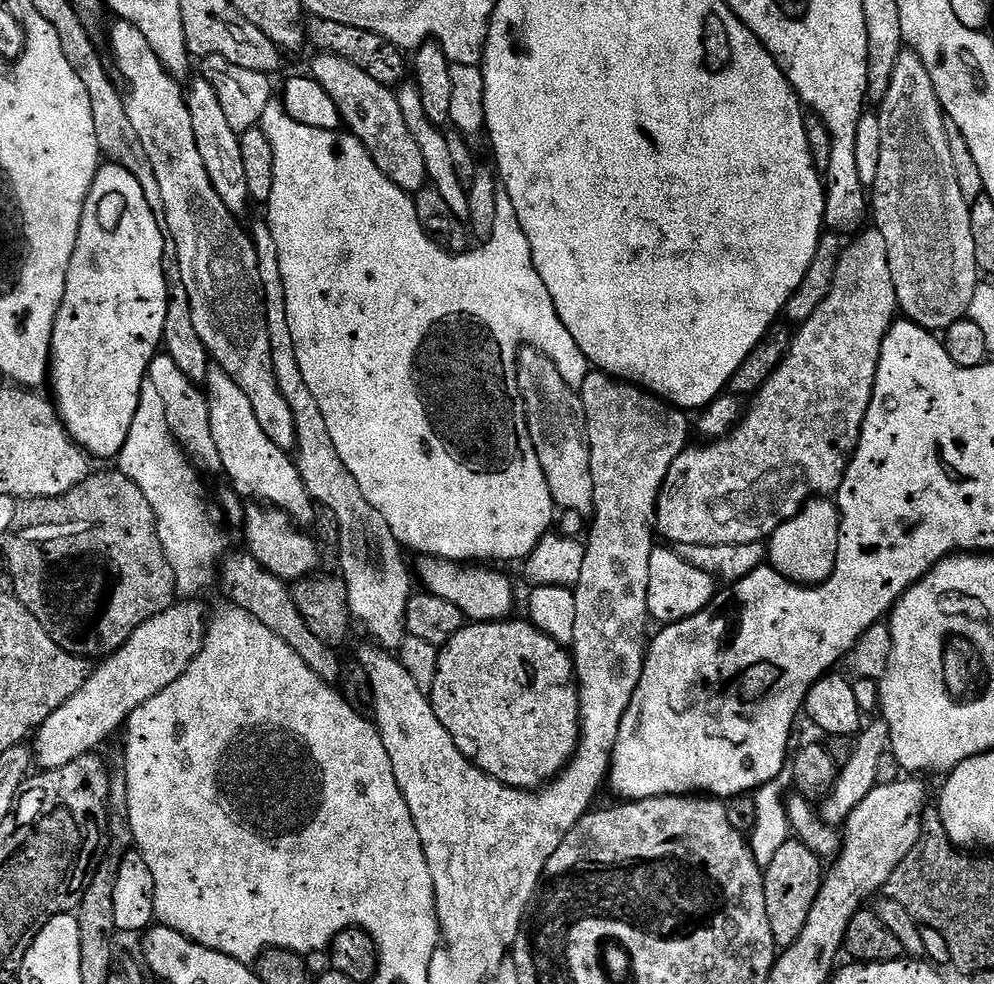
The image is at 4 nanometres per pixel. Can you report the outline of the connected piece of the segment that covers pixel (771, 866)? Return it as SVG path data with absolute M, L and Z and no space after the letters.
M790 838L763 869L766 918L770 918L770 930L774 933L777 949L794 946L798 934L802 934L802 926L806 926L806 918L810 918L810 906L814 906L814 898L818 898L820 883L826 875L820 864L821 857L815 856L801 840Z

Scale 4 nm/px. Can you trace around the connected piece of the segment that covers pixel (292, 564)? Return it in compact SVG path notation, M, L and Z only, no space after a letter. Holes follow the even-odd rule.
M252 506L245 511L244 540L249 556L257 560L270 574L274 574L285 582L303 580L305 576L313 575L320 564L320 552L317 541L307 531L301 530L291 516L271 506ZM317 548L317 549L316 549Z

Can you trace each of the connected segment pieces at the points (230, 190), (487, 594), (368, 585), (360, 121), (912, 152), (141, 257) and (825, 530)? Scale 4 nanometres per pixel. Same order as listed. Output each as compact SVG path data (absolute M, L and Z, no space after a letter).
M197 78L192 84L192 89L187 89L186 99L190 110L190 122L194 122L194 139L198 141L198 154L202 154L202 162L206 162L206 174L210 174L214 190L218 190L218 198L226 202L226 210L230 210L237 218L243 217L243 212L247 210L248 204L250 205L250 197L239 135L230 130L230 122L226 122L226 114L218 102L218 94L208 80Z
M424 558L419 561L420 564L420 576L418 572L418 580L422 583L423 591L432 592L438 598L446 598L446 602L454 602L458 606L458 610L462 610L462 614L467 618L469 621L472 622L487 622L489 620L507 620L509 617L513 615L512 607L516 604L516 592L512 589L512 584L510 581L507 580L506 577L503 576L500 572L495 572L495 567L492 566L465 566L463 563L454 561L454 560L437 560L435 558Z
M267 223L251 225L250 235L256 253L258 254L258 270L262 274L262 290L264 291L264 301L266 302L266 326L270 330L270 350L272 351L272 365L274 366L274 378L278 382L278 388L282 390L282 396L286 398L286 406L290 406L290 414L294 414L294 430L296 431L296 447L294 449L294 459L296 469L300 471L302 482L306 486L306 490L312 495L313 501L319 507L329 508L334 510L334 514L338 518L338 530L340 531L340 542L338 551L340 551L340 569L339 575L342 577L346 590L348 591L348 609L352 611L352 619L357 625L360 624L373 636L375 643L385 650L398 650L402 646L405 636L408 635L408 627L406 626L406 606L408 600L414 594L412 588L412 580L414 584L414 576L408 573L408 564L404 561L406 557L405 549L394 538L394 534L390 530L390 526L386 526L386 518L382 518L382 514L378 514L378 510L374 510L374 506L370 506L370 502L366 502L366 494L362 494L362 490L358 486L358 482L354 482L354 474L350 474L350 470L346 470L346 466L342 462L342 458L338 458L338 450L334 450L334 446L330 442L330 429L326 427L326 418L322 418L322 410L318 410L318 401L314 398L314 393L310 390L310 386L306 386L306 378L302 378L302 369L298 366L298 354L294 354L294 337L290 334L290 322L286 319L286 286L282 282L282 270L278 266L278 246L274 246L274 234L268 228Z
M329 52L313 57L310 76L334 100L343 127L362 142L378 170L382 170L390 182L409 194L422 191L428 184L426 162L422 159L422 150L418 150L418 142L414 142L406 127L406 118L402 118L402 106L398 106L396 92L389 85L374 82L370 74L358 70L358 66L354 66L354 62L346 62L346 58Z
M911 50L901 51L900 57L894 62L894 74L890 78L884 101L878 105L878 115L882 126L882 154L878 157L878 176L870 185L870 216L873 221L876 219L875 231L880 232L882 238L886 238L890 278L894 278L894 290L899 311L918 326L927 328L929 332L940 334L954 322L967 317L970 298L974 298L974 290L978 283L978 269L974 258L974 234L970 231L970 201L959 189L958 178L954 174L954 158L950 158L950 142L948 141L949 125L946 123L944 109L940 106L938 94L934 90L934 82L930 82L930 74L924 63L920 61L918 53Z
M111 162L101 163L100 168L96 172L94 182L90 186L88 191L88 197L84 203L84 209L82 210L82 222L80 223L80 233L78 234L78 242L74 246L74 254L70 258L70 270L66 274L66 294L62 294L62 306L58 310L58 318L54 322L54 334L52 335L52 359L50 361L50 385L52 384L51 395L54 397L54 403L56 406L56 413L60 415L60 421L64 424L64 428L70 435L72 435L72 441L75 442L78 447L84 449L88 453L89 457L96 458L101 456L102 459L108 460L111 458L119 457L122 446L126 446L126 438L128 437L128 431L130 430L130 422L134 422L134 414L138 414L138 398L142 394L142 386L145 380L149 379L150 362L161 351L162 341L164 338L164 327L166 326L166 306L168 305L168 287L166 286L166 278L164 277L164 271L162 270L162 242L165 240L165 236L160 229L160 223L154 218L154 214L150 210L150 202L146 202L146 194L142 194L142 186L138 186L138 178L134 178L134 174L130 174L130 170L122 170L122 166L113 164Z
M813 498L794 518L782 522L766 541L767 563L794 584L824 584L836 565L840 537L840 509L828 498Z

